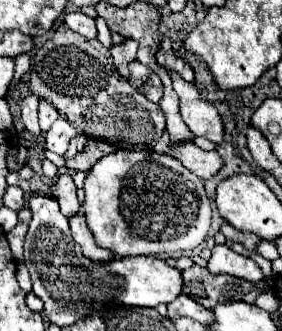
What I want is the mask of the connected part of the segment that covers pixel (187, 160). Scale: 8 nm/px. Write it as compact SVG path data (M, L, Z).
M164 132L160 140L158 140L158 144L148 148L148 150L160 154L172 154L186 168L190 168L190 172L194 172L198 178L204 178L204 180L218 174L218 170L224 166L224 160L220 158L220 154L216 150L206 152L206 150L200 150L192 142L184 142L184 144L178 144L174 148L168 148L168 140L170 140L168 132Z

